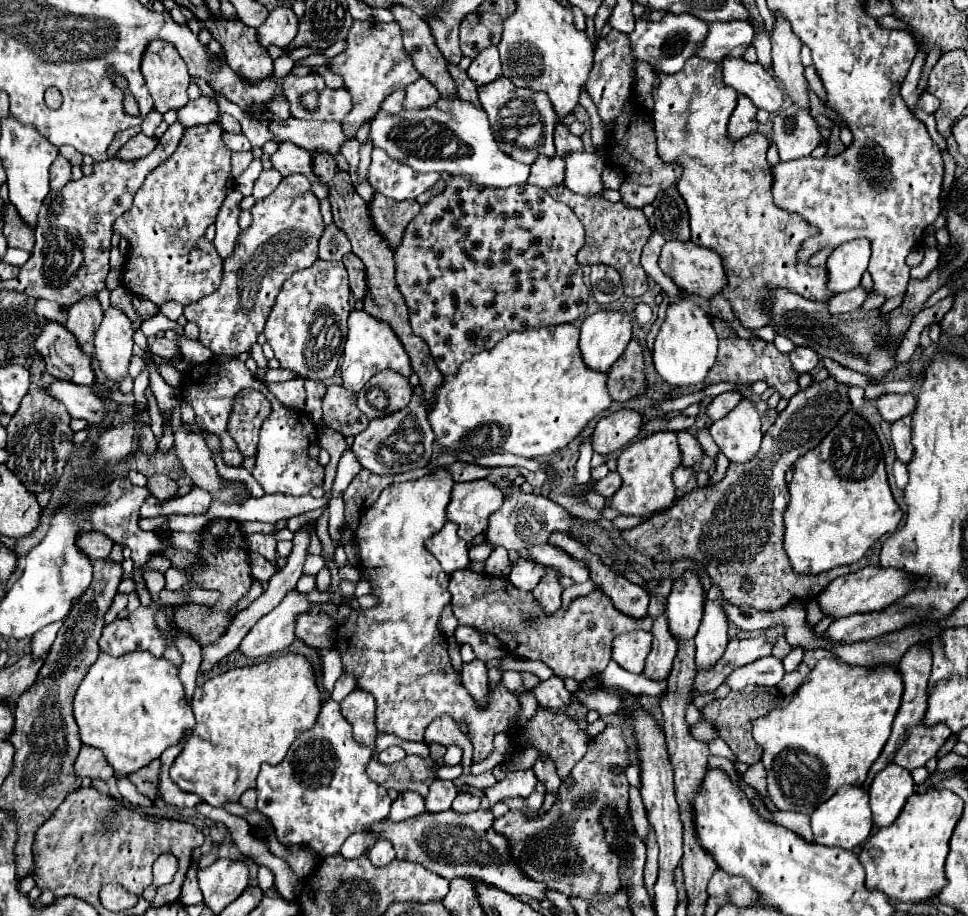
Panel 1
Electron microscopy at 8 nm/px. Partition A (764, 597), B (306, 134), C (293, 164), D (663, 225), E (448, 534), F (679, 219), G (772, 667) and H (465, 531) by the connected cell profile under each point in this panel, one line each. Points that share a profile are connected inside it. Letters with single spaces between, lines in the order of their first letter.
A
B
C
D F
E
G
H

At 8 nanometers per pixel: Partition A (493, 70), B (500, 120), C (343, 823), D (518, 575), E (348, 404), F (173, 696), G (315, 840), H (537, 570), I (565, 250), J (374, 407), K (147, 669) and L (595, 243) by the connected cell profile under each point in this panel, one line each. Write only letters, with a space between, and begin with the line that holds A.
A
B
C G
D H
E
F K
I
J
L

